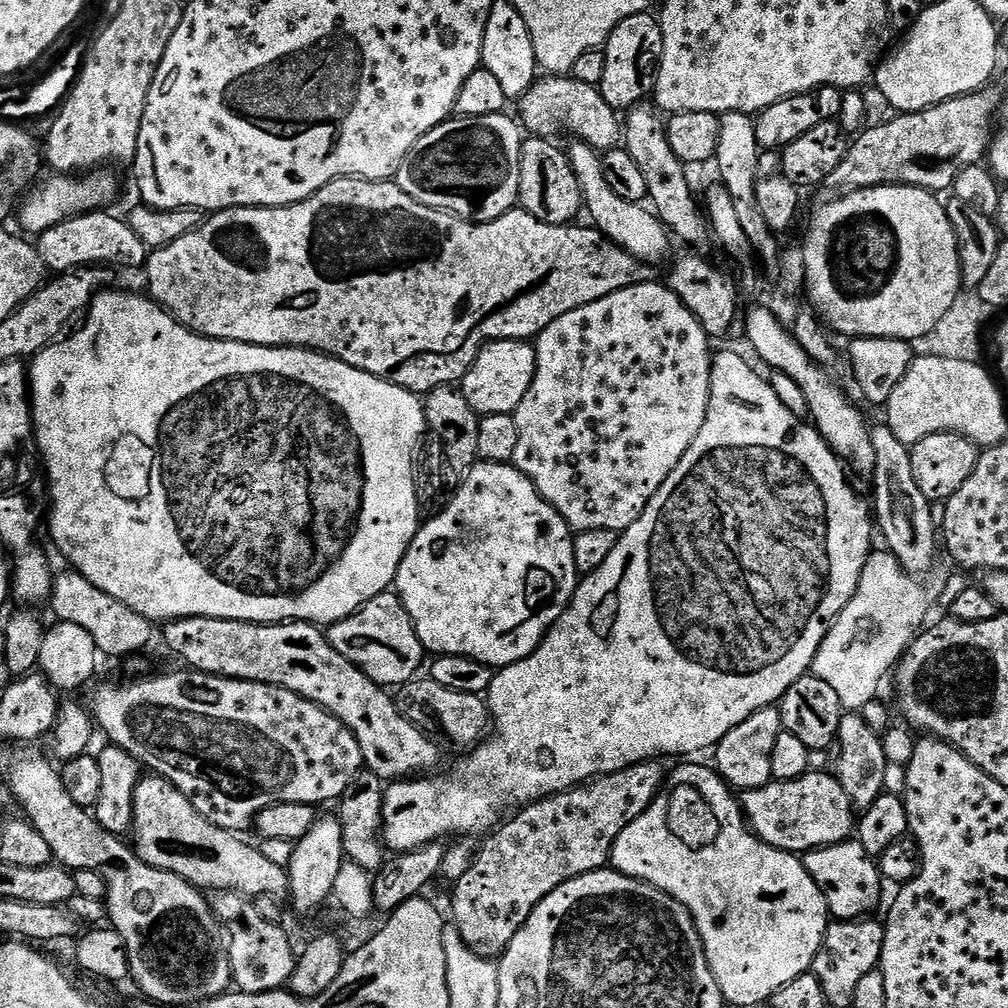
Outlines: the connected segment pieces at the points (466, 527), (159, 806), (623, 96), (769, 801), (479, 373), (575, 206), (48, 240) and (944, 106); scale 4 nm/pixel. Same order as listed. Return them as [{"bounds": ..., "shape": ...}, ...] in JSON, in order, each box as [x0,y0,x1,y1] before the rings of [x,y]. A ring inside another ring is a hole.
[{"bounds":[394,462,578,670],"shape":[[[477,462],[468,469],[468,477],[460,484],[460,489],[456,491],[456,497],[452,503],[446,506],[438,515],[425,519],[416,531],[416,536],[410,542],[402,562],[398,566],[398,574],[394,591],[400,597],[402,606],[406,606],[406,614],[410,614],[410,622],[414,622],[414,630],[422,642],[425,653],[437,656],[465,656],[471,660],[482,662],[487,668],[499,670],[513,667],[522,658],[534,654],[536,647],[543,642],[544,635],[558,622],[560,615],[566,610],[566,606],[572,601],[572,596],[576,592],[578,583],[578,573],[574,566],[574,546],[572,537],[574,533],[568,527],[568,523],[538,494],[538,490],[511,463],[490,464],[487,462]]]},{"bounds":[130,774,288,898],"shape":[[[155,774],[145,775],[137,780],[134,790],[134,806],[132,807],[132,827],[130,836],[136,839],[134,851],[142,862],[146,862],[155,868],[161,868],[167,872],[178,874],[189,884],[195,884],[201,890],[216,888],[217,893],[237,892],[240,896],[255,898],[258,896],[283,897],[288,892],[288,874],[285,869],[274,866],[260,853],[259,847],[247,844],[237,833],[228,832],[225,828],[214,826],[188,799],[178,791],[175,786],[165,780],[163,776]]]},{"bounds":[598,11,662,114],"shape":[[[651,11],[639,12],[614,26],[602,51],[606,58],[606,71],[598,85],[602,98],[618,114],[627,113],[636,104],[643,104],[656,91],[656,75],[662,58],[662,30],[659,19]]]},{"bounds":[739,770,858,854],"shape":[[[809,770],[805,776],[793,780],[777,780],[761,788],[755,788],[739,797],[741,808],[756,837],[770,846],[780,848],[784,852],[803,854],[813,852],[816,848],[825,848],[831,844],[841,844],[853,835],[858,824],[857,809],[852,807],[846,790],[842,790],[840,781],[835,775]]]},{"bounds":[462,340,536,417],"shape":[[[493,340],[486,344],[474,358],[470,370],[464,375],[462,391],[466,402],[481,417],[494,414],[515,413],[518,402],[526,398],[526,390],[530,390],[530,382],[534,382],[536,373],[536,350],[526,340]]]},{"bounds":[519,136,584,225],"shape":[[[532,136],[520,145],[520,199],[519,207],[534,214],[547,224],[571,225],[572,220],[584,208],[584,195],[567,151],[559,148],[556,142],[543,136]]]},{"bounds":[34,210,150,274],"shape":[[[108,210],[83,212],[68,220],[58,222],[56,226],[38,236],[34,249],[40,257],[40,263],[52,274],[67,274],[78,268],[89,266],[107,266],[117,270],[123,268],[143,269],[148,263],[150,250],[134,230],[130,230],[127,219],[111,216]]]},{"bounds":[827,87,1000,194],"shape":[[[992,87],[935,104],[921,112],[900,114],[894,122],[876,122],[873,128],[865,127],[859,133],[861,136],[849,143],[848,153],[842,158],[838,170],[828,176],[827,187],[836,191],[833,193],[843,194],[856,192],[859,188],[901,184],[924,188],[933,194],[947,193],[960,171],[971,164],[981,163],[992,146],[992,119],[1000,108],[1000,92]]]}]

